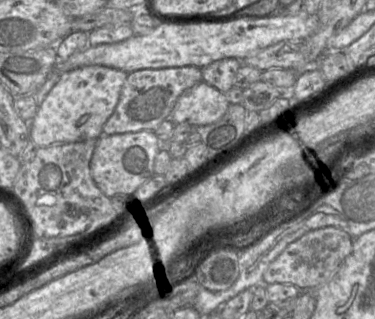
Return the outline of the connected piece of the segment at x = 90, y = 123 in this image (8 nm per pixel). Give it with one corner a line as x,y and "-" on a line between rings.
102,65
83,66
71,71
61,72
59,81
47,94
31,121
30,140
38,147
46,147
52,144
98,139
103,135
103,126
118,104
127,76
128,73
125,71

